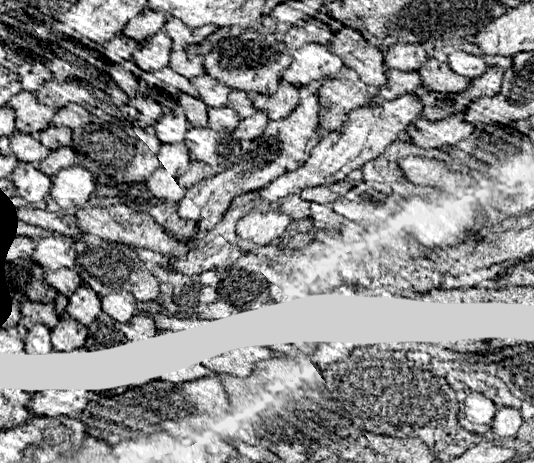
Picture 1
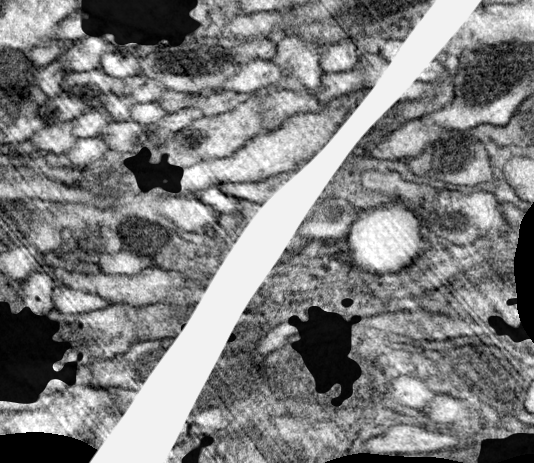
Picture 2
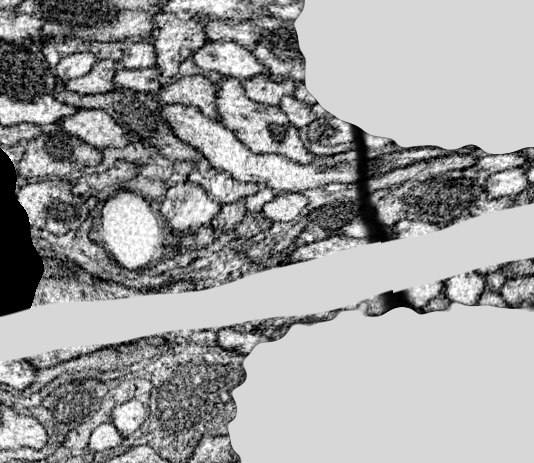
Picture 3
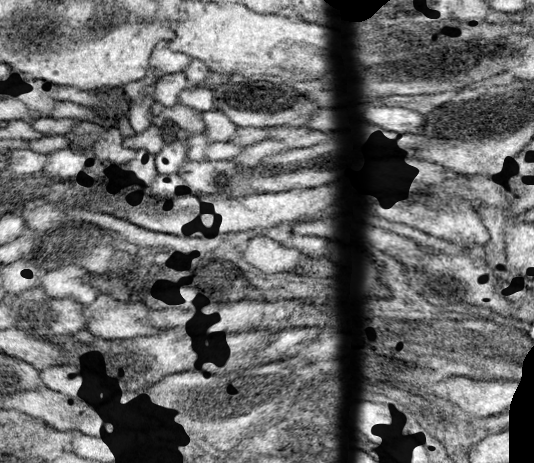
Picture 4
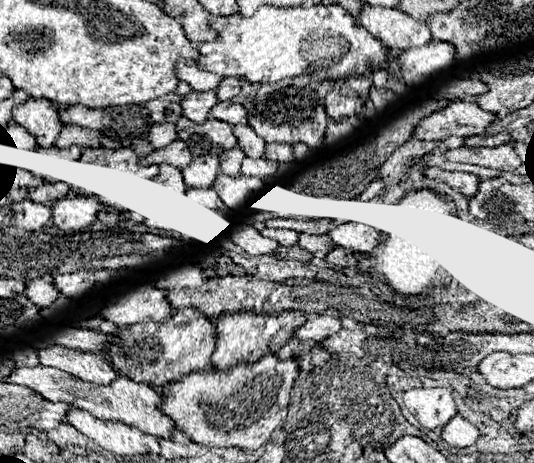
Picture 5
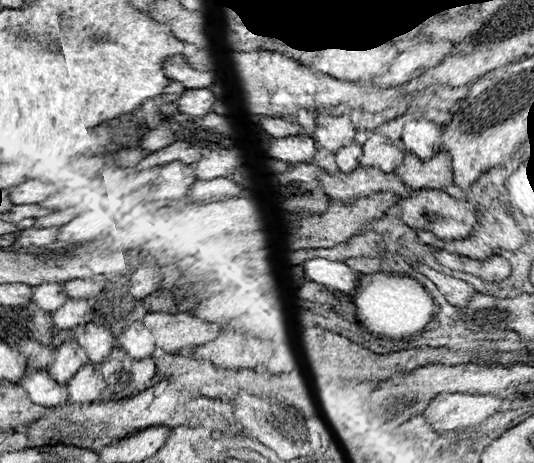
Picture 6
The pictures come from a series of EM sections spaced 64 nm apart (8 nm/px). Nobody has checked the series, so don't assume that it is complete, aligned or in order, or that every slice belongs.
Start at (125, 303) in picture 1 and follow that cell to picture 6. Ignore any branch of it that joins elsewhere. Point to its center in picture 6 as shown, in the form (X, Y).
(141, 341)

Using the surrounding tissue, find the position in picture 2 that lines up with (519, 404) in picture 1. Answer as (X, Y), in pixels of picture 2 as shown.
(457, 394)

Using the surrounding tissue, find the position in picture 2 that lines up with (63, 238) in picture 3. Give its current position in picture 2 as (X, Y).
(460, 250)

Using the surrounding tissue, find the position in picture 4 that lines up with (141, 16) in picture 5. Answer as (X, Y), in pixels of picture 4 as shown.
(132, 2)

